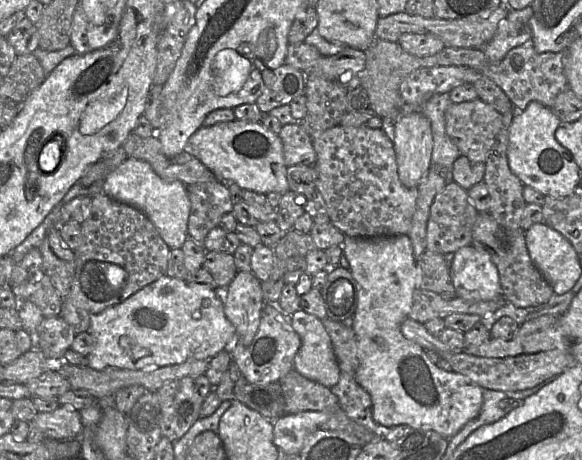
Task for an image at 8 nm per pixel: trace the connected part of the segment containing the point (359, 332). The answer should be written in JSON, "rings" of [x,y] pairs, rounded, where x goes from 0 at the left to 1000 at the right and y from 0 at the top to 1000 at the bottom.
{"rings":[[[593,513],[588,539],[615,628],[613,667],[603,704],[615,743],[617,796],[610,826],[636,857],[639,904],[655,928],[655,948],[658,933],[677,924],[699,924],[713,933],[744,935],[766,954],[775,952],[802,917],[823,902],[832,846],[796,813],[754,800],[737,783],[727,754],[696,735],[689,722],[691,700],[703,691],[711,630],[718,626],[716,567],[703,513]]]}

